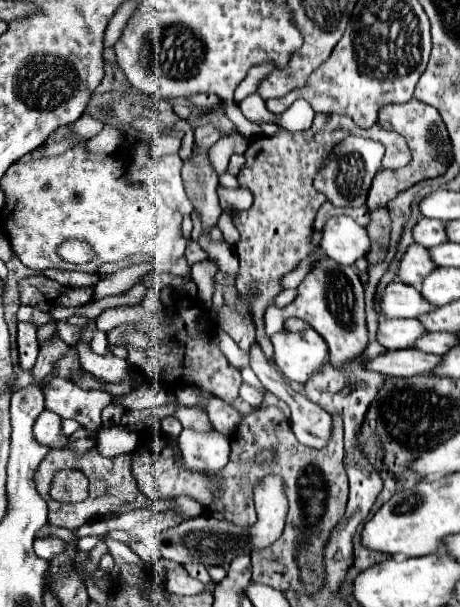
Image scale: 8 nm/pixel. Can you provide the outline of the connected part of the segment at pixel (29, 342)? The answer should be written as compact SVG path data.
M18 322L18 358L20 368L30 370L38 356L38 342L36 342L36 326Z

